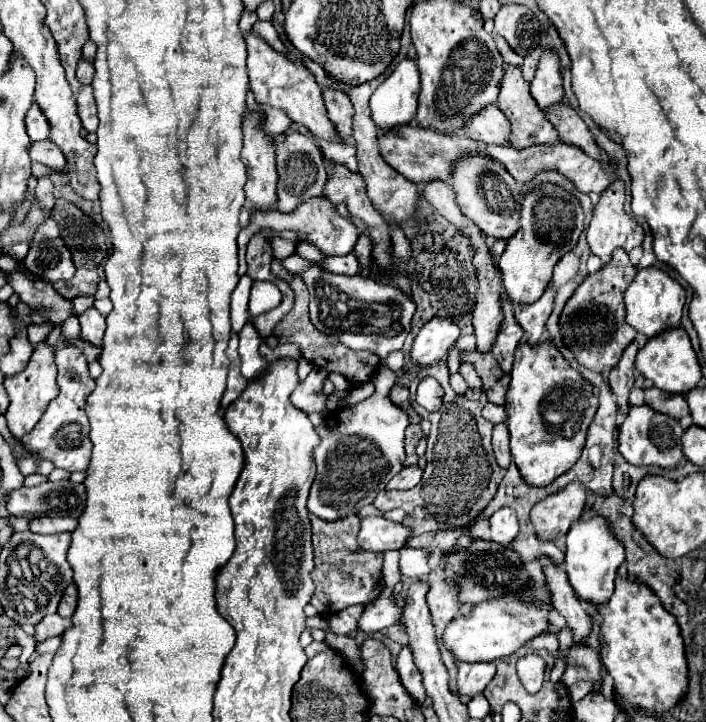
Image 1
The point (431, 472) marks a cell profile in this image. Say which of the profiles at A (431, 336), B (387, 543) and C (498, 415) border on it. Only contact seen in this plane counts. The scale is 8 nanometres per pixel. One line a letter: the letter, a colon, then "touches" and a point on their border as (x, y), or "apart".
A: touches (432, 363)
B: touches (408, 528)
C: touches (484, 417)

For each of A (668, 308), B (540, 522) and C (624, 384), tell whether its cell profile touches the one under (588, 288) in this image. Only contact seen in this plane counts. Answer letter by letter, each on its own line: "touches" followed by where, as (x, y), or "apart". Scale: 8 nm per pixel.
A: touches (624, 304)
B: apart
C: touches (621, 355)

